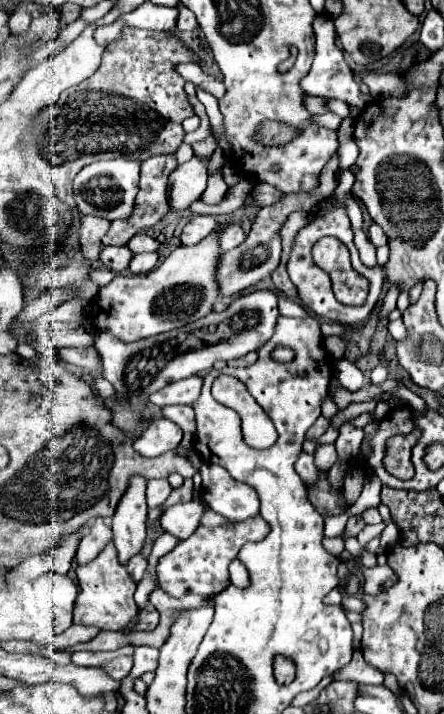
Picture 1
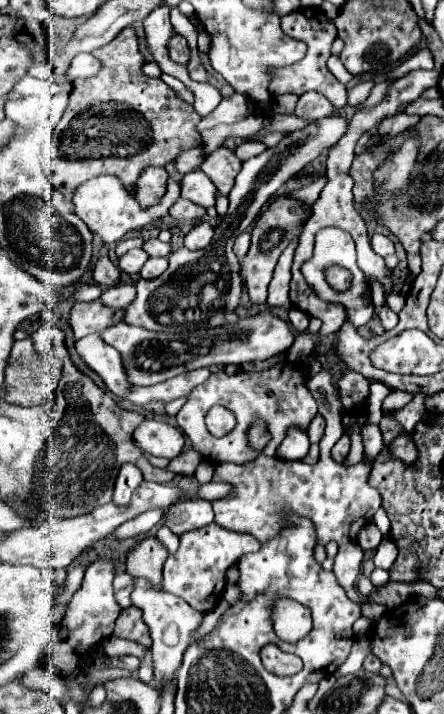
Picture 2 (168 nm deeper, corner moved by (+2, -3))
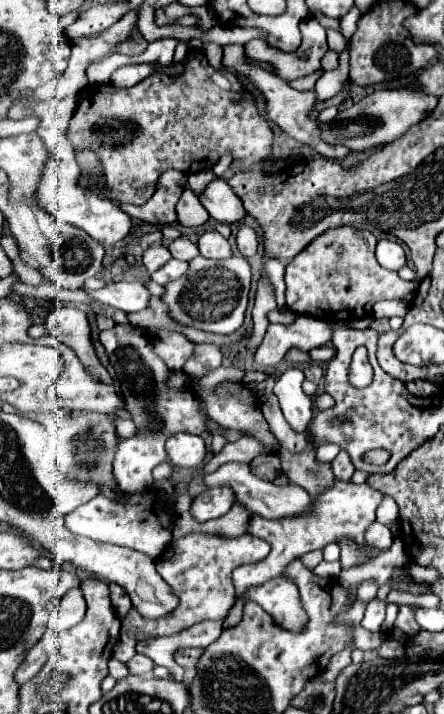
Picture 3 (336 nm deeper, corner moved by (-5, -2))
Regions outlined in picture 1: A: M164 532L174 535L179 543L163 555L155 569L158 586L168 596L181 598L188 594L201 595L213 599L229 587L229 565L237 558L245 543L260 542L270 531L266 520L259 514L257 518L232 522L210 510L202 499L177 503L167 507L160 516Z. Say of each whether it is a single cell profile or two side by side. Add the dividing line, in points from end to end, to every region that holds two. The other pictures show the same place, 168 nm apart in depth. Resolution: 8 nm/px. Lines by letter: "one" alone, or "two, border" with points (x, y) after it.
A: two, border (208, 508), (195, 529), (179, 541)

